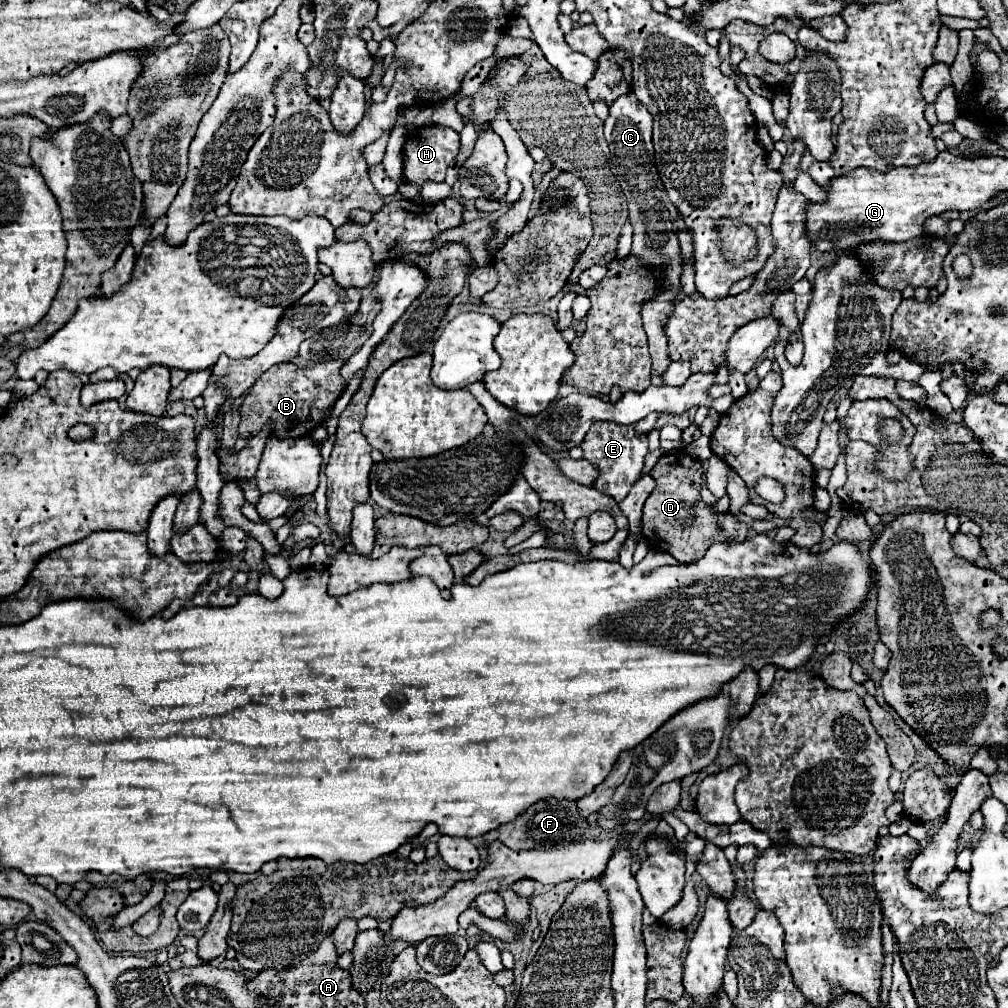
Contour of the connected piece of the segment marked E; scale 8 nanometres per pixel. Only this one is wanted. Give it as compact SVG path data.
M595 422L589 428L581 448L585 452L585 460L589 460L593 466L601 470L595 488L619 502L623 500L623 496L627 496L631 484L635 484L635 480L639 480L641 476L643 458L647 454L647 436L637 436L633 426L619 426L615 422Z

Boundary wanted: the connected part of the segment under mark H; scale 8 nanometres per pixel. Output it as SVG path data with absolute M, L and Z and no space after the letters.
M423 126L413 128L407 132L405 144L403 144L403 180L407 184L423 186L427 180L443 182L447 166L455 160L459 152L459 134L445 126Z

